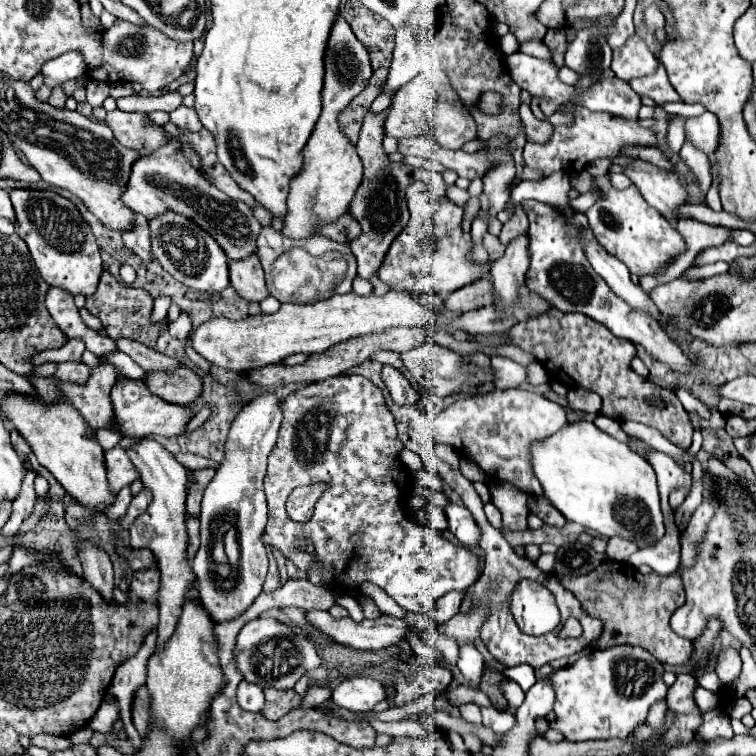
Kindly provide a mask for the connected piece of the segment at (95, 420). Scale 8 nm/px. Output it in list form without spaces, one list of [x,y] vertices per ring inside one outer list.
[[[100,360],[100,368],[92,370],[88,384],[78,386],[72,382],[60,382],[60,390],[94,430],[116,428],[116,418],[110,402],[110,390],[114,382],[116,374],[112,364]]]

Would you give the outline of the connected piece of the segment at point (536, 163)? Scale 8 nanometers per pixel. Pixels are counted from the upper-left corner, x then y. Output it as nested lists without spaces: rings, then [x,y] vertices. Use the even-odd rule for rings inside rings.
[[[576,108],[574,124],[554,126],[554,134],[550,142],[546,144],[526,144],[524,160],[526,160],[526,166],[540,170],[542,176],[548,176],[558,170],[580,172],[592,160],[618,158],[622,148],[626,146],[656,146],[658,148],[658,138],[650,128],[640,126],[640,122],[624,120],[620,116],[612,116],[604,112],[592,112],[588,108]]]

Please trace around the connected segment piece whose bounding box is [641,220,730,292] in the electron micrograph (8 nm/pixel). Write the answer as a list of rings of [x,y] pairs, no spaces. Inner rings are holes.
[[[680,220],[674,226],[684,236],[684,240],[688,244],[688,252],[684,256],[680,256],[680,260],[676,260],[676,264],[672,264],[672,268],[668,268],[668,272],[664,272],[664,276],[642,276],[641,287],[645,292],[650,292],[656,284],[676,280],[684,270],[688,270],[692,266],[694,258],[702,250],[730,242],[730,228],[710,226],[710,224],[698,222],[698,220]]]

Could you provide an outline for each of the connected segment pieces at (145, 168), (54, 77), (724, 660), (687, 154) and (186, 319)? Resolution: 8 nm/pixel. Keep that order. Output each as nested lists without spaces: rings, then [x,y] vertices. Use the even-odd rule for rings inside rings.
[[[171,122],[163,128],[172,135],[173,140],[152,152],[150,156],[136,160],[136,166],[132,166],[132,176],[128,182],[128,192],[124,194],[124,204],[128,204],[132,212],[146,216],[146,220],[152,220],[168,210],[190,218],[202,230],[212,234],[212,238],[220,244],[228,260],[244,260],[256,254],[256,240],[262,226],[254,218],[252,208],[220,192],[190,164],[190,160],[178,148],[181,128]]]
[[[68,52],[62,54],[58,58],[48,60],[42,66],[42,76],[44,76],[44,84],[50,88],[56,88],[68,80],[74,80],[78,76],[86,74],[86,64],[84,58],[80,56],[80,52]]]
[[[726,648],[726,650],[720,652],[720,656],[718,656],[718,676],[724,682],[724,686],[730,680],[736,680],[738,678],[740,668],[742,668],[742,660],[740,660],[738,650]]]
[[[686,140],[684,146],[682,146],[682,150],[680,150],[680,156],[686,160],[686,164],[688,164],[688,166],[692,168],[692,172],[696,174],[702,192],[708,192],[710,182],[712,182],[712,178],[710,178],[710,158],[708,158],[708,154],[700,152],[690,140]]]
[[[180,314],[176,322],[170,324],[170,334],[172,338],[178,338],[178,340],[184,340],[188,336],[188,332],[192,330],[192,322],[190,322],[190,316],[188,314]]]

